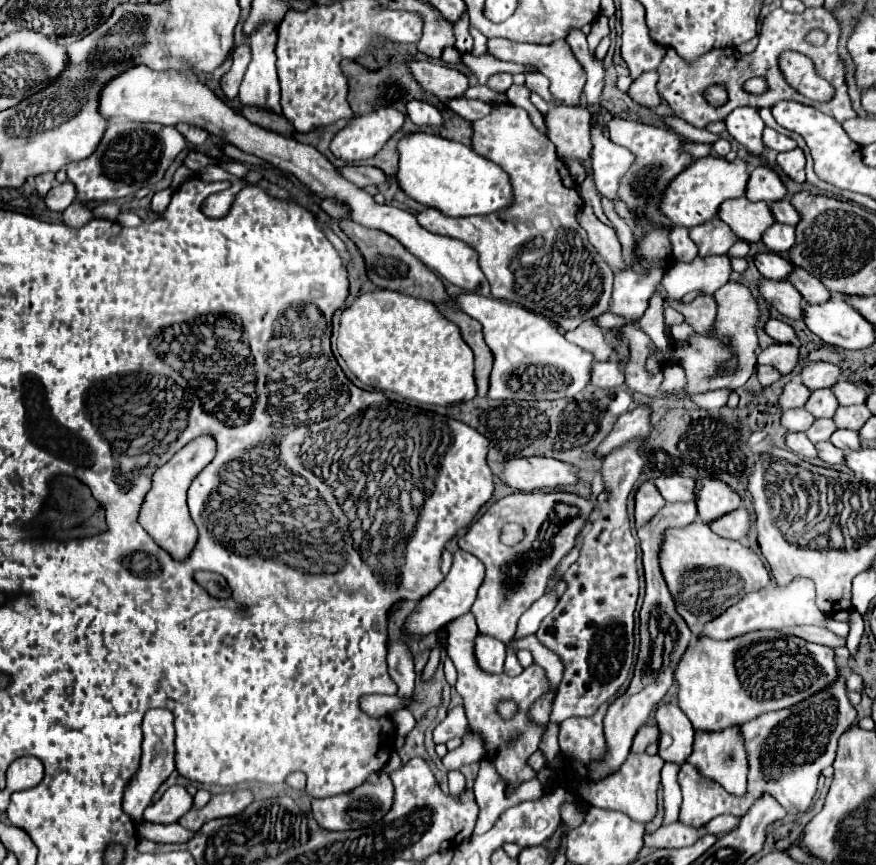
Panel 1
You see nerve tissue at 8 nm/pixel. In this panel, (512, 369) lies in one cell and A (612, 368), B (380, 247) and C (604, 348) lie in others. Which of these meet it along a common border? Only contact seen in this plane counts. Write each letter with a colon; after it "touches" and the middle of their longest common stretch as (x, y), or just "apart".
A: touches (589, 372)
B: touches (483, 337)
C: touches (578, 346)

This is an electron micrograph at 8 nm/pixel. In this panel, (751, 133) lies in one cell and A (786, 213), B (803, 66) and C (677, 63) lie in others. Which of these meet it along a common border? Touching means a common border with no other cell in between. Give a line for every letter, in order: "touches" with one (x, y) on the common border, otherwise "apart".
A: apart
B: apart
C: touches (738, 107)

